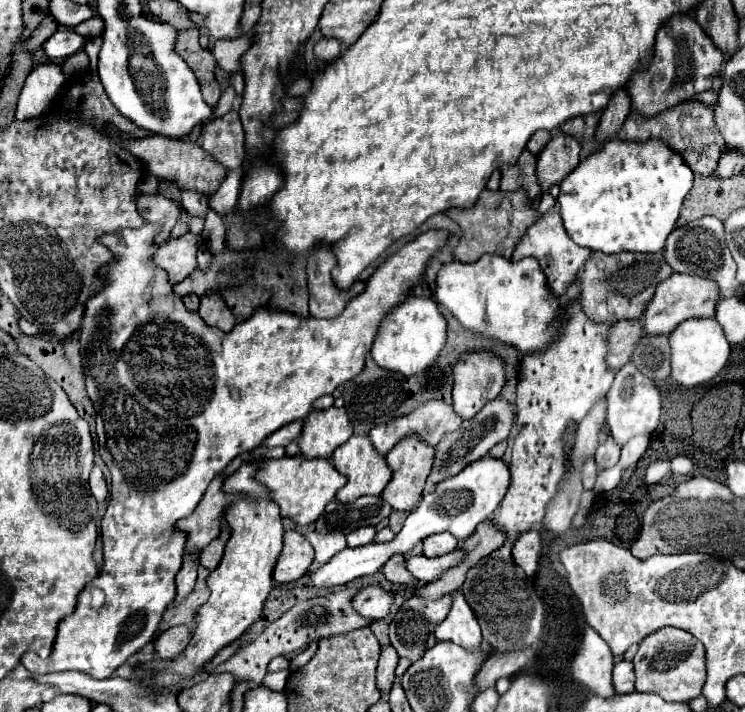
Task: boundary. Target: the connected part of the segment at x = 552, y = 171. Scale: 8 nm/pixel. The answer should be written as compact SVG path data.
M556 132L544 150L538 154L536 162L536 176L544 190L550 186L560 184L580 162L582 144L576 136Z

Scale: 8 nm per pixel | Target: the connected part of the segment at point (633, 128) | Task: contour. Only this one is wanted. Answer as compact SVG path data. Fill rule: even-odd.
M682 102L652 118L640 118L640 114L630 112L618 136L626 140L642 140L642 142L648 138L662 138L672 150L676 150L684 158L684 162L692 168L692 172L704 176L714 174L718 166L718 158L724 152L724 140L720 138L720 132L714 126L714 112L710 106L702 102Z

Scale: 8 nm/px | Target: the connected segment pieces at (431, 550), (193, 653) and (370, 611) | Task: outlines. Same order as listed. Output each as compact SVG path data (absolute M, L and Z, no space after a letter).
M440 532L440 534L432 534L432 536L424 538L424 556L428 556L428 558L448 554L456 548L458 548L458 540L448 532Z
M248 462L248 464L242 464L226 482L224 482L224 488L232 494L244 494L242 500L234 502L230 510L226 510L226 522L230 524L232 528L232 536L226 544L226 552L224 552L224 558L222 562L218 564L218 568L214 572L210 572L206 584L210 588L210 598L204 606L200 606L200 610L196 612L196 628L192 632L192 640L190 640L190 646L174 660L154 660L154 662L146 662L146 664L138 664L140 670L144 672L144 678L146 680L152 680L152 686L160 688L160 690L166 690L166 692L180 692L184 688L184 682L192 680L194 676L202 674L206 664L212 662L212 658L228 644L232 644L236 638L240 638L262 614L262 608L264 608L264 602L266 598L270 596L272 588L274 588L274 578L272 578L272 572L274 572L274 566L278 562L278 556L282 552L282 516L280 516L280 510L278 506L268 500L268 490L254 480L254 474L256 474L256 464L258 462Z
M368 586L356 592L356 596L352 598L352 608L356 612L360 612L360 616L364 618L372 618L372 620L380 620L388 616L388 608L392 604L394 594L388 590L382 590L378 586Z

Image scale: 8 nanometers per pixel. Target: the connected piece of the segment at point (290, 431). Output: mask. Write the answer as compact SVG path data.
M292 422L288 426L282 426L280 430L276 430L274 434L270 434L264 444L268 448L274 448L274 446L288 446L292 440L296 440L300 436L300 430L302 430L302 422Z

